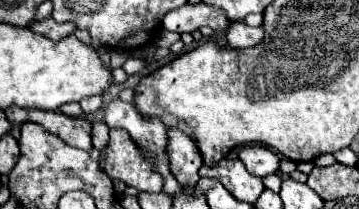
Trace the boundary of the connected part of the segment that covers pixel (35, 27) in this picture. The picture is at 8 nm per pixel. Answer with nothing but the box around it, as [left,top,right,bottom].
[29,16,75,42]

